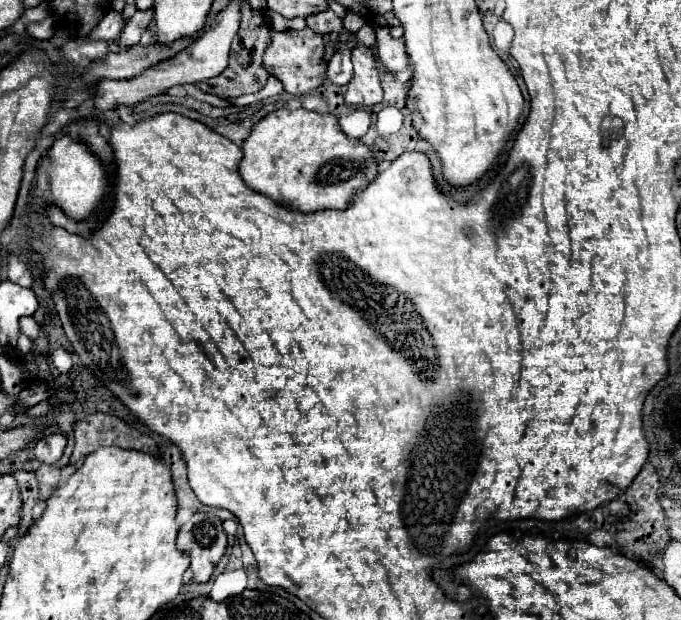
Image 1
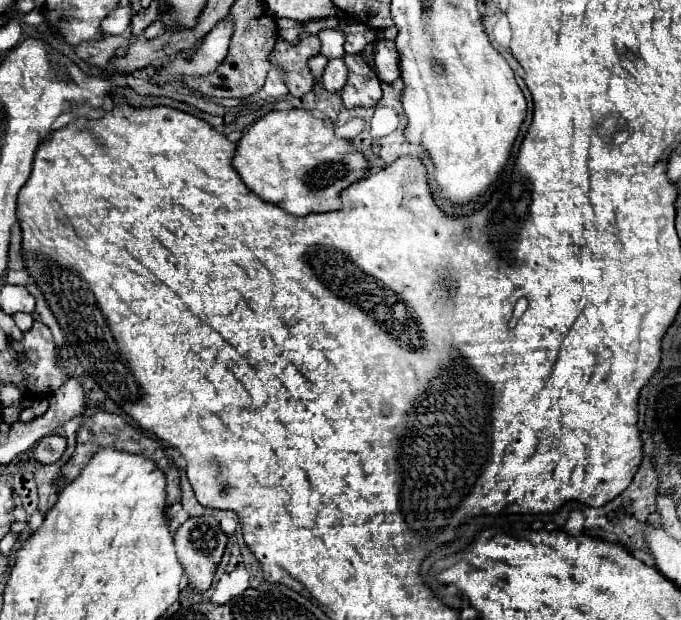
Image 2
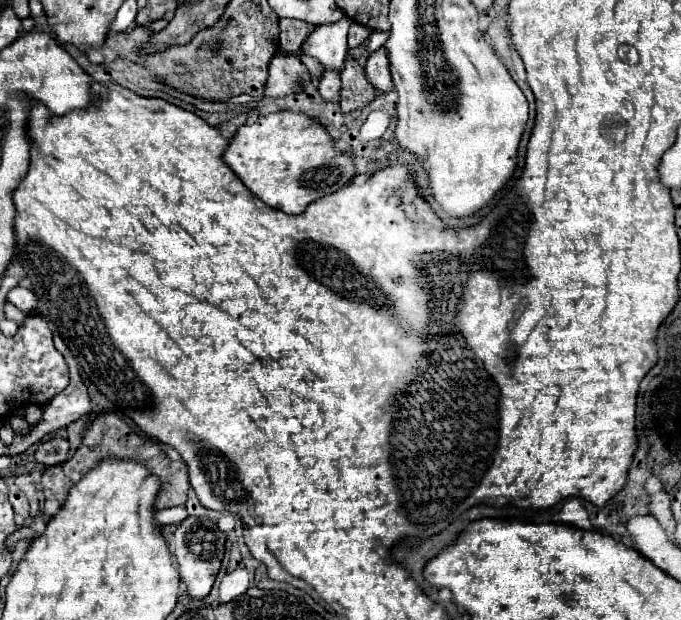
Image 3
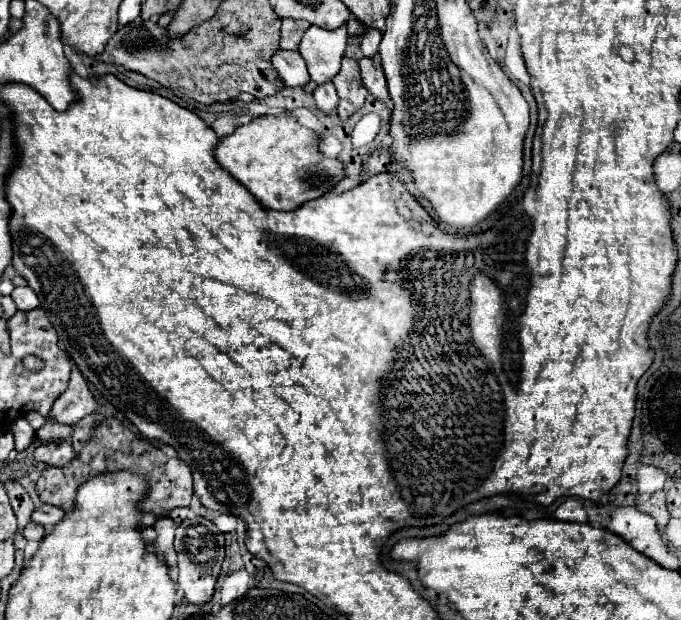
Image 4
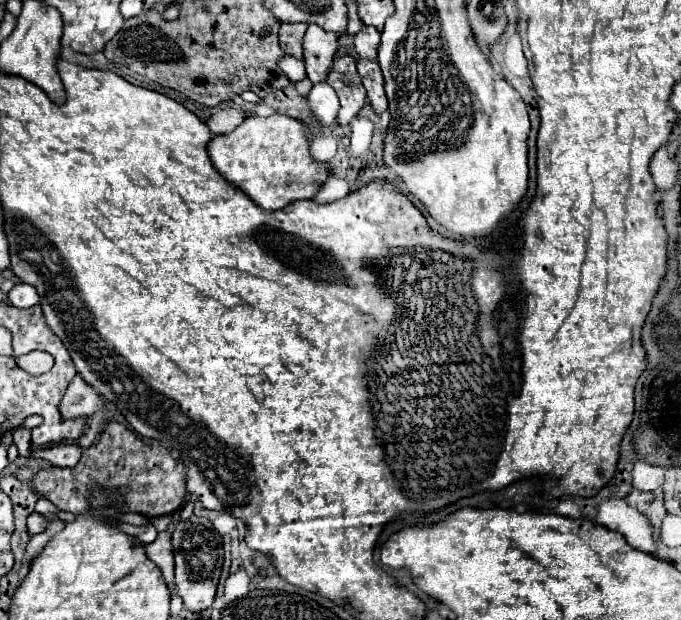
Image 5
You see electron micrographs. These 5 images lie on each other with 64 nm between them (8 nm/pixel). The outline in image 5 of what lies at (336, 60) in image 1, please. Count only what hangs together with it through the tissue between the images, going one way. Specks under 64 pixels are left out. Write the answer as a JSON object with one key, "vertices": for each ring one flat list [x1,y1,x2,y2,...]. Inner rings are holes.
{"vertices":[[326,82,314,84,310,94,306,96,306,100,308,100,310,112,314,114,314,120,316,120,318,128,328,128,336,122,338,108,340,108,338,106,338,96]]}

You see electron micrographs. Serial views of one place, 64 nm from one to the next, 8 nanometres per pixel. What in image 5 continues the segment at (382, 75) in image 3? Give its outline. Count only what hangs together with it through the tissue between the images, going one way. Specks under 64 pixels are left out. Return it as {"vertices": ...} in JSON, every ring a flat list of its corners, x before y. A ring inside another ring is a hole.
{"vertices":[[358,60,358,74,362,76,362,84,368,92,368,102,376,114,382,114,388,110,386,94,384,94,384,78,380,72,378,62,370,60]]}

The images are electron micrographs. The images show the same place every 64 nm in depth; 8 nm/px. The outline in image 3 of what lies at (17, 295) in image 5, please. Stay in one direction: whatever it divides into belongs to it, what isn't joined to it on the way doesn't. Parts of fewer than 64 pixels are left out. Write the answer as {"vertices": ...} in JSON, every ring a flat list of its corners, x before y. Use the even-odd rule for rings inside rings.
{"vertices":[[20,286,12,288,12,290,8,292,6,300,12,302,12,304,14,304,16,308,20,308,22,312,34,312,36,306,38,306,38,298,36,298,36,294,34,294,32,290,28,290,28,288,20,288]]}

